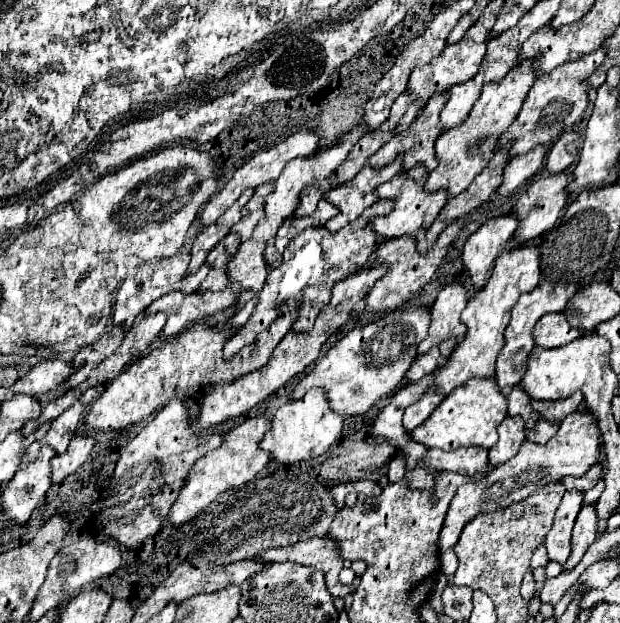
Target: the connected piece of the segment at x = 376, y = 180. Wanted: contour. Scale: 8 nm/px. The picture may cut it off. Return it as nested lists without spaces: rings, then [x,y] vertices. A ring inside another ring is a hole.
[[[364,167],[350,183],[344,183],[328,193],[324,193],[324,199],[338,207],[338,219],[342,219],[342,227],[350,221],[354,221],[366,207],[378,201],[374,195],[374,189],[384,183],[380,177],[382,171],[376,171],[372,167]]]

